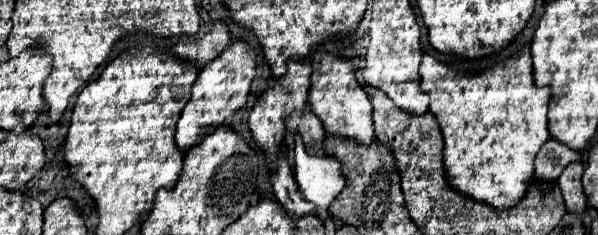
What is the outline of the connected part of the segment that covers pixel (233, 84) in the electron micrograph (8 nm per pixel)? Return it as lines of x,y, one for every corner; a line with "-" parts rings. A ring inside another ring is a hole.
233,39
223,53
219,53
213,61
201,67
199,77
193,85
191,99
187,101
181,119
177,123
177,133
175,133
177,147
181,151
187,151
205,133
209,133
209,129
227,123
237,109
245,107
253,77
255,77
255,51
249,47
247,41

